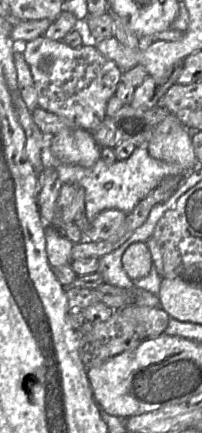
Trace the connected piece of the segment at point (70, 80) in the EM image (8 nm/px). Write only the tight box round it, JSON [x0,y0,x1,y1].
[23,36,122,131]

